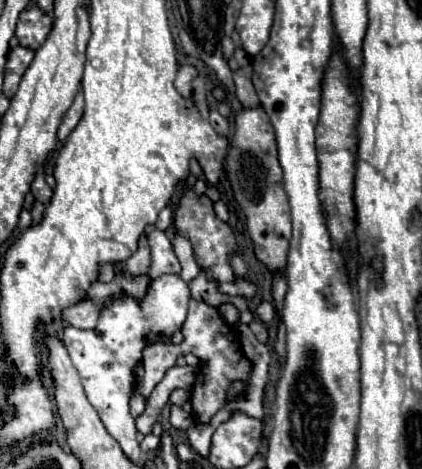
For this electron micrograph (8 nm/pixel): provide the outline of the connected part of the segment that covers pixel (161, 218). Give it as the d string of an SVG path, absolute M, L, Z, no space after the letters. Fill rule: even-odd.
M168 203L168 207L164 207L158 215L158 221L156 221L156 229L160 231L166 231L172 223L172 203Z

